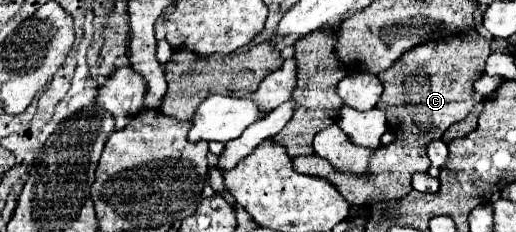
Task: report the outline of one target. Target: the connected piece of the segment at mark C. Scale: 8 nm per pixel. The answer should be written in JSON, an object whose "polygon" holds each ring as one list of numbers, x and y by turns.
{"polygon":[[475,33,471,39,455,35,455,39,441,39,439,43,421,43,419,47,405,51,387,71,379,73,383,83,383,95,377,103,387,115,389,131,397,137,391,145,381,145,371,157,371,169,363,177,355,177,331,167,319,155,295,157,293,167,299,173,325,177,351,205,369,205,375,201,389,201,405,197,411,187,411,175,427,171,431,161,427,157,427,143,443,137,451,123,465,119,473,105,483,95,473,89,473,81,483,75,485,61,489,57,489,41]]}

